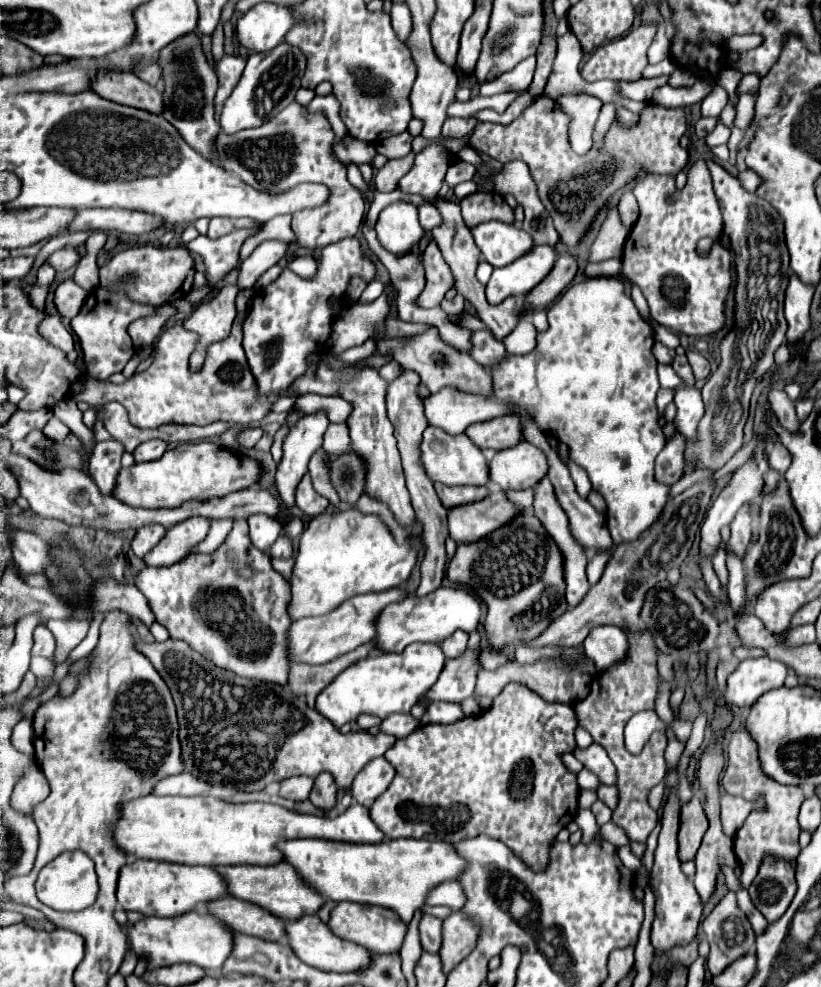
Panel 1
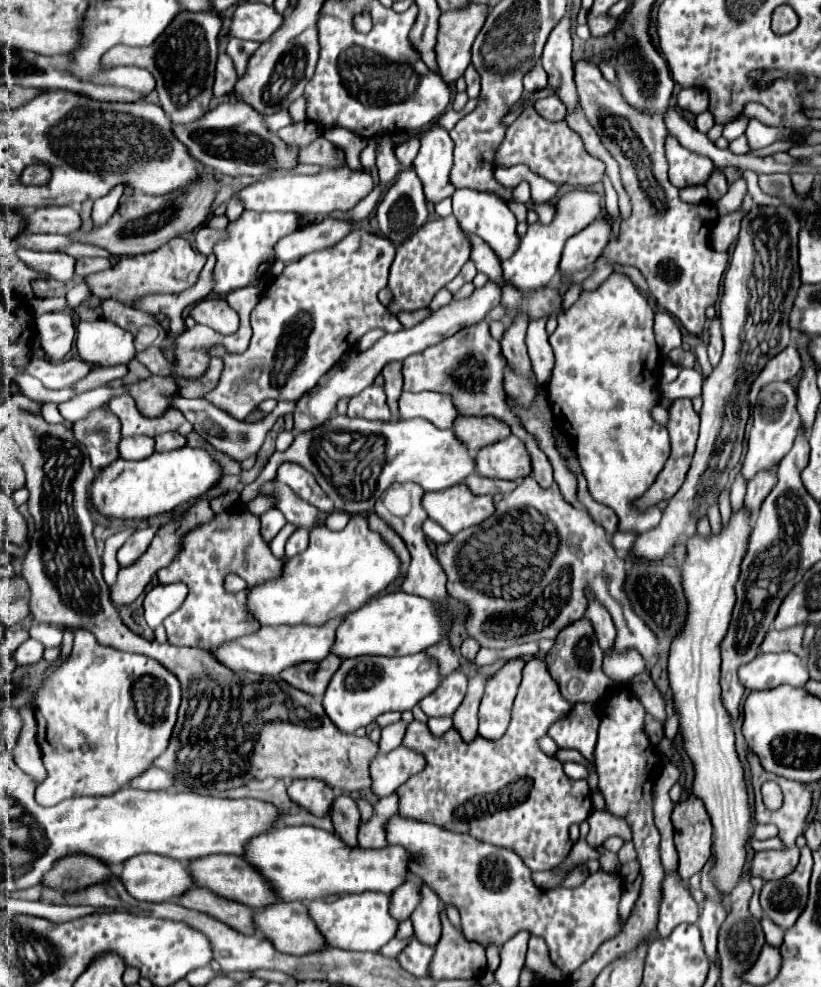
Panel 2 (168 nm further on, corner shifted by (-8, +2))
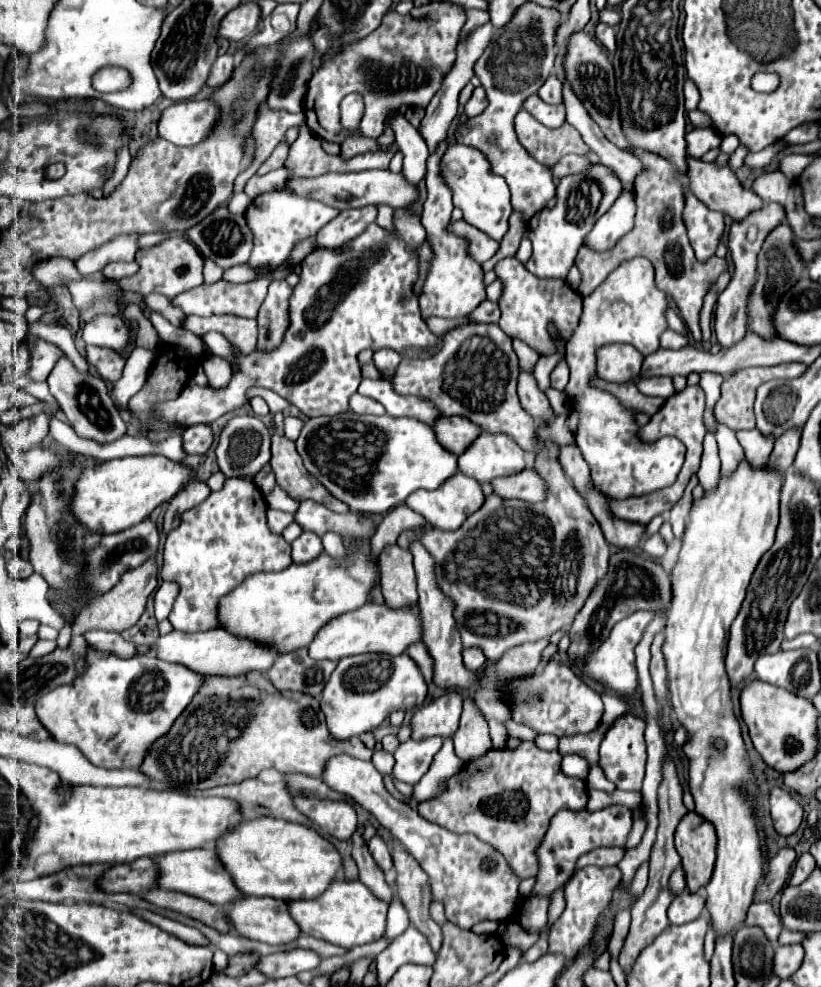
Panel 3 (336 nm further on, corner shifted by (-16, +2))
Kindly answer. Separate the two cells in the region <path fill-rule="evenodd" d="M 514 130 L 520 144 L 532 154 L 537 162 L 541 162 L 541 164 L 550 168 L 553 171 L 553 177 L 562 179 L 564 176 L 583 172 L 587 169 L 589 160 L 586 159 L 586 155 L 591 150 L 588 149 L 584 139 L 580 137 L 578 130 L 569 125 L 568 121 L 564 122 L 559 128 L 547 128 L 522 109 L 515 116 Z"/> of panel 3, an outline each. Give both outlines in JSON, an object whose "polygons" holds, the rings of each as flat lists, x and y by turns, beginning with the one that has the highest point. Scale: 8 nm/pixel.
{"polygons":[[[523,110,515,116,514,130,522,146,537,162,551,170,565,154,586,157,591,152,576,128,564,122,559,128,547,128]],[[565,154,559,158,558,162,553,166,553,177,562,179,569,174,576,174,587,169,589,160,580,155]]]}

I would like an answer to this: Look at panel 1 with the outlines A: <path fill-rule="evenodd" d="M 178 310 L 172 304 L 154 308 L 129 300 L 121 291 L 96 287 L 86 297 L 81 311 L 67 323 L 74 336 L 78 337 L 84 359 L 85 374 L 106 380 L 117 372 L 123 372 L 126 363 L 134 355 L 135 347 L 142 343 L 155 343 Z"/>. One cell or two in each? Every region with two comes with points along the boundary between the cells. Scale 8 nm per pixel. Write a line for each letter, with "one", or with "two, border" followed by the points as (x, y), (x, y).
A: two, border (156, 308), (153, 314), (139, 317), (128, 326), (128, 334), (135, 346)

